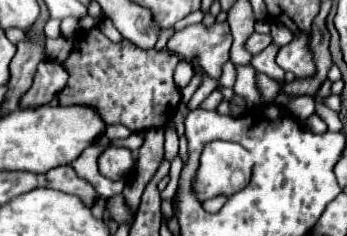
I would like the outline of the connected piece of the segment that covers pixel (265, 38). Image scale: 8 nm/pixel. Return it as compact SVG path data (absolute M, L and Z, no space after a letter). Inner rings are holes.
M253 33L253 35L245 41L245 49L247 49L251 55L257 55L257 53L261 53L269 43L271 43L271 37L269 37L269 35Z

